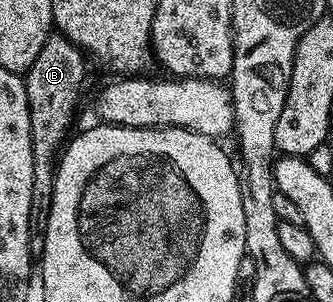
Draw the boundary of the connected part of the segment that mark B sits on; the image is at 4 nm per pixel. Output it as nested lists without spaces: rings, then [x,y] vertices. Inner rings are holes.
[[[51,33],[40,48],[40,56],[32,60],[32,68],[24,75],[28,112],[30,113],[30,135],[32,136],[32,208],[31,219],[42,220],[50,213],[54,195],[56,159],[71,133],[74,113],[78,110],[78,97],[82,94],[82,81],[86,78],[86,62],[83,51],[63,34]]]

